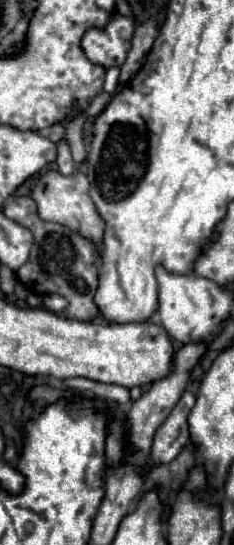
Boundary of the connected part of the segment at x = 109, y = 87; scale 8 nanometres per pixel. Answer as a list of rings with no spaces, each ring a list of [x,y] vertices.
[[[111,67],[106,70],[105,73],[105,83],[103,87],[103,91],[109,94],[114,94],[118,88],[118,78],[120,75],[120,68]]]

